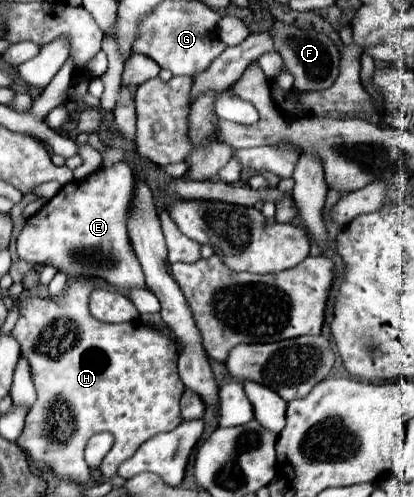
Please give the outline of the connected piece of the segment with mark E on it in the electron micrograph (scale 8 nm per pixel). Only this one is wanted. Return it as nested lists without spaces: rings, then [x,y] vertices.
[[[117,164],[109,170],[101,168],[81,182],[71,182],[63,186],[35,216],[27,218],[17,236],[17,256],[29,264],[53,266],[67,278],[101,278],[125,292],[145,288],[145,276],[139,260],[133,254],[129,232],[127,232],[127,210],[131,210],[135,194],[135,174],[131,166]]]

